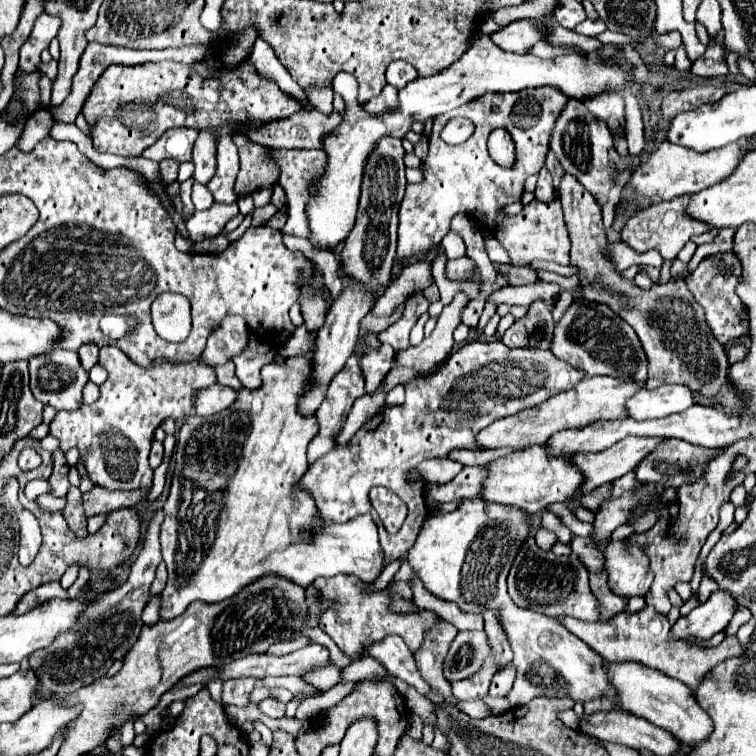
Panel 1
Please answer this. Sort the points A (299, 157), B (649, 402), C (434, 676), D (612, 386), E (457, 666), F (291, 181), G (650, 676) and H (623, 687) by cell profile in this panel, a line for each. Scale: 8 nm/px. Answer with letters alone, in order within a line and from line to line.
A F
B
C
D
E
G H

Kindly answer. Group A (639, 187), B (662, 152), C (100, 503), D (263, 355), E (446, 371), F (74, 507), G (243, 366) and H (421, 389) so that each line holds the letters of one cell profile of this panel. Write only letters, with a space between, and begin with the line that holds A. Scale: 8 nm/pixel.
A B
C
D G
E H
F

